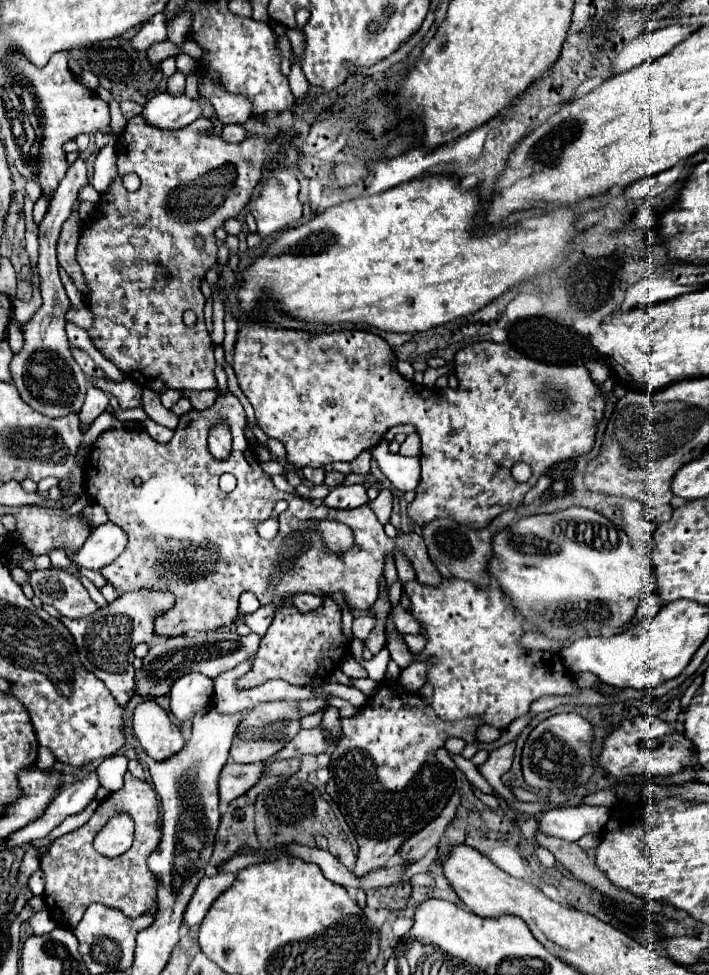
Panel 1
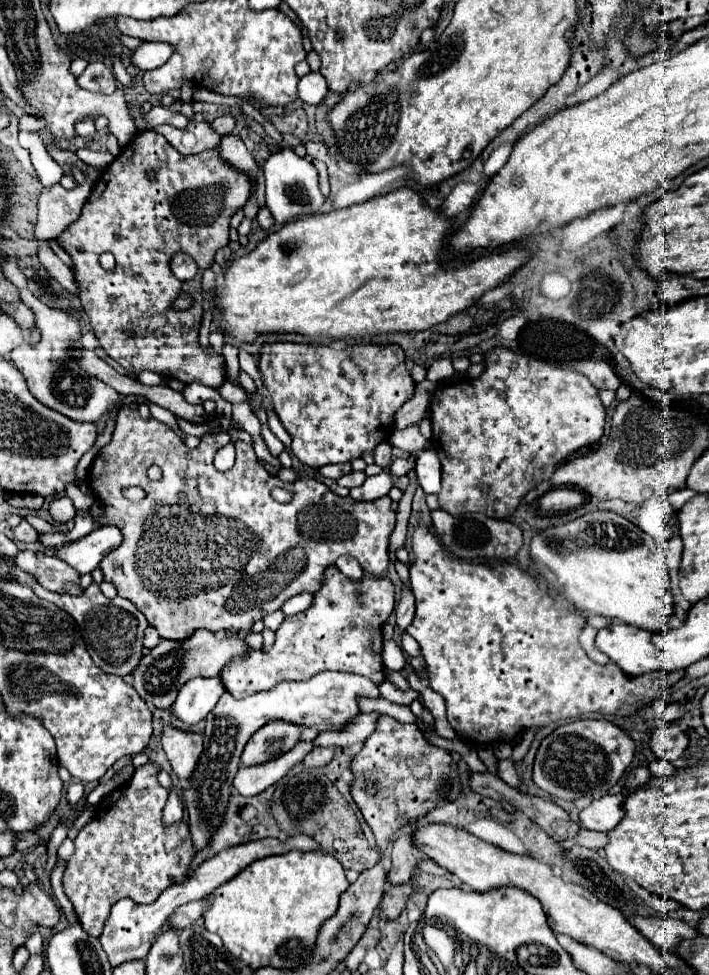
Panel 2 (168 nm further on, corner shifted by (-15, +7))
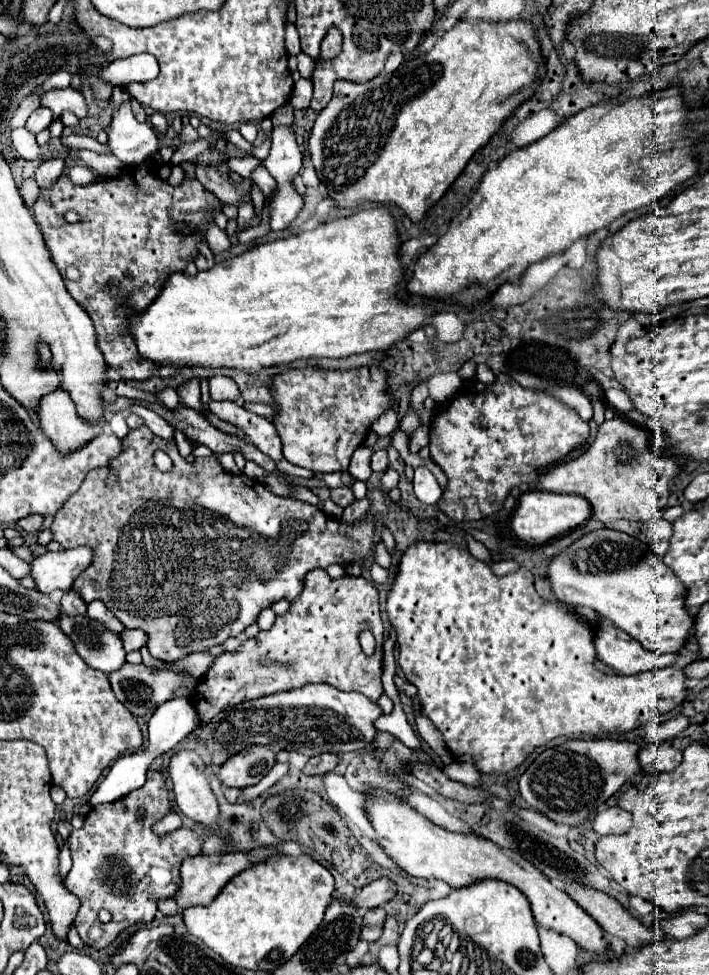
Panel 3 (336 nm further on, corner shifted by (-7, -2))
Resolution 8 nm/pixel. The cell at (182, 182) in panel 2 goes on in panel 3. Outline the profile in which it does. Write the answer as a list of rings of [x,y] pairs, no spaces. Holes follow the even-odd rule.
[[[151,164],[129,166],[121,172],[119,178],[91,182],[85,186],[73,184],[67,174],[61,174],[49,190],[39,192],[39,198],[33,204],[33,212],[37,224],[41,226],[45,242],[51,250],[53,262],[63,272],[63,276],[65,276],[65,268],[71,264],[81,270],[81,280],[71,282],[65,278],[65,286],[69,294],[77,300],[77,304],[93,320],[97,332],[97,346],[103,352],[107,366],[113,368],[119,376],[141,382],[151,378],[159,370],[159,366],[155,366],[153,362],[139,358],[135,342],[127,334],[129,330],[127,312],[145,310],[145,306],[149,306],[159,296],[169,276],[173,272],[185,270],[185,264],[189,260],[195,260],[195,256],[199,254],[197,242],[205,238],[207,226],[213,222],[213,216],[219,210],[221,210],[221,202],[213,194],[209,194],[199,180],[185,178],[181,186],[173,188],[167,180],[161,180],[157,176]],[[69,210],[79,212],[83,220],[79,224],[69,224],[65,220],[65,212]]]

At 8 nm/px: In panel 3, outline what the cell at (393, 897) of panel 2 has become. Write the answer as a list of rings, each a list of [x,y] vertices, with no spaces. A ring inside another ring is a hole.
[[[381,908],[367,910],[365,916],[363,916],[361,940],[375,942],[381,936],[381,932],[383,932],[383,922],[385,922],[385,910],[381,910]]]

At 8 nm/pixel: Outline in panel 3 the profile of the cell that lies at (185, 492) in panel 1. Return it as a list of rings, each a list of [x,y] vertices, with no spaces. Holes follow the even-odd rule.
[[[147,426],[139,428],[139,430],[131,430],[129,436],[125,436],[123,440],[123,452],[111,460],[111,468],[117,472],[117,482],[115,486],[107,486],[107,474],[109,468],[95,468],[87,474],[87,478],[83,480],[81,488],[63,504],[63,508],[55,514],[53,520],[53,540],[61,544],[61,548],[77,548],[77,546],[87,546],[93,550],[93,562],[87,570],[83,570],[83,574],[79,574],[79,578],[75,580],[75,586],[71,586],[71,590],[79,592],[79,596],[83,598],[85,604],[93,602],[93,600],[101,600],[105,602],[105,606],[117,616],[117,620],[125,626],[125,628],[139,628],[147,634],[147,648],[151,652],[153,658],[163,660],[163,662],[175,662],[179,658],[185,658],[187,654],[193,652],[205,652],[211,646],[219,646],[223,644],[229,636],[237,636],[241,634],[247,626],[251,626],[257,620],[259,610],[263,610],[265,606],[271,606],[277,600],[287,598],[289,602],[293,602],[301,590],[303,590],[303,580],[305,574],[313,568],[327,568],[329,564],[351,564],[351,562],[363,562],[367,560],[367,556],[371,554],[373,548],[373,518],[367,516],[361,524],[357,526],[349,526],[343,522],[337,522],[335,518],[325,516],[325,512],[321,512],[319,508],[301,502],[301,500],[293,500],[293,498],[279,498],[273,496],[261,482],[249,480],[245,476],[237,476],[231,474],[227,470],[223,470],[223,466],[217,462],[217,456],[211,458],[195,458],[193,462],[187,462],[179,450],[175,440],[163,440],[159,436],[155,436]],[[155,450],[163,450],[171,456],[173,460],[173,468],[169,472],[161,472],[157,470],[157,466],[153,464],[153,452]]]

